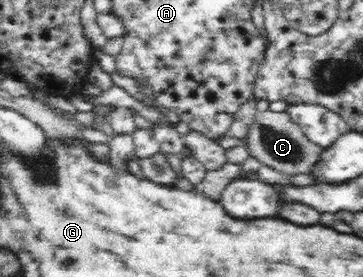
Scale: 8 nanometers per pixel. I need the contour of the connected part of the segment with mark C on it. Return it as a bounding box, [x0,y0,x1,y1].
[243,111,325,176]

